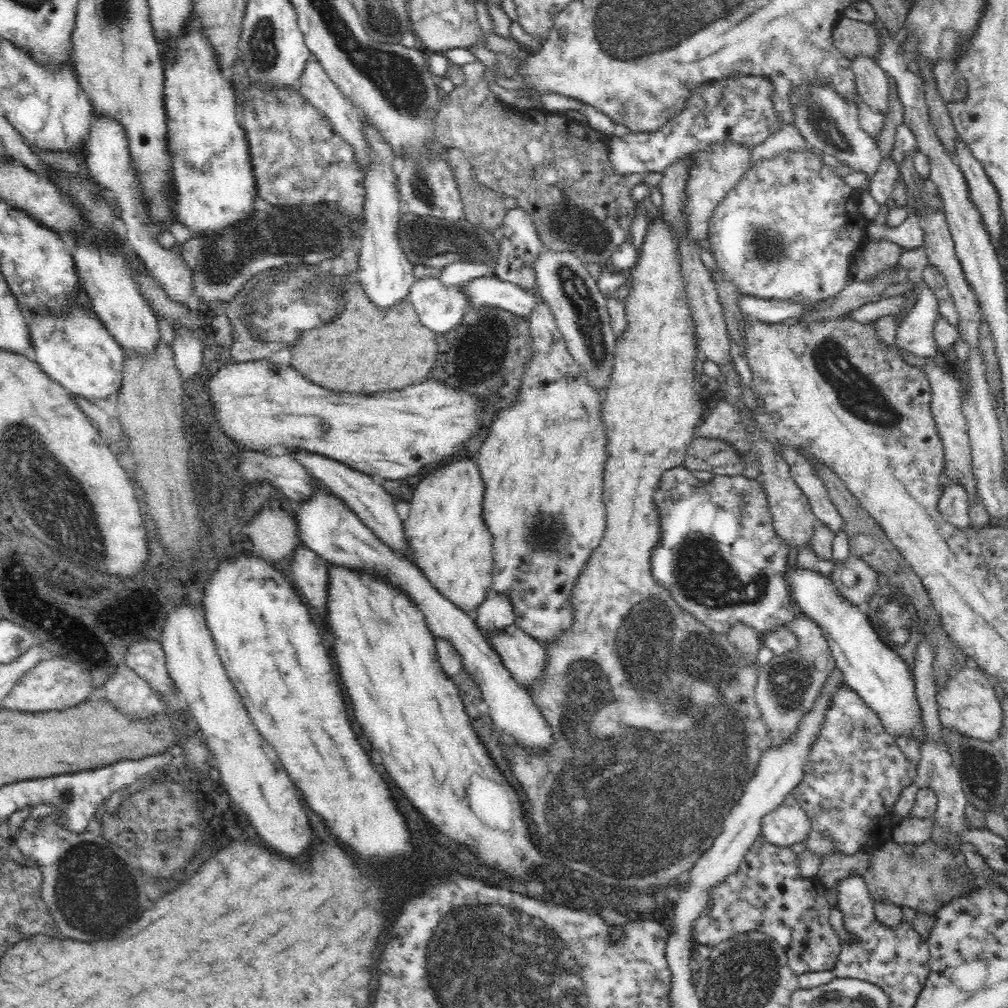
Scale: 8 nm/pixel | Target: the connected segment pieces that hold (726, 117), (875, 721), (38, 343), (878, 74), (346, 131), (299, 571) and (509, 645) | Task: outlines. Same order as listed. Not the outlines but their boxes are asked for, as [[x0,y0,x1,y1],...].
[[608,75,780,175],[793,683,917,854],[30,308,124,401],[851,56,888,115],[298,58,370,173],[292,546,329,615],[483,623,546,685]]

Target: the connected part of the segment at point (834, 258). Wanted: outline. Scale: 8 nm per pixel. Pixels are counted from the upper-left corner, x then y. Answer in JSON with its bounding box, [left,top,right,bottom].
[707,146,870,305]

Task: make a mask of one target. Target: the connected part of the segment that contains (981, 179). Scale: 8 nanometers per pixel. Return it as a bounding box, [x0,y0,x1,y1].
[955,138,1004,242]

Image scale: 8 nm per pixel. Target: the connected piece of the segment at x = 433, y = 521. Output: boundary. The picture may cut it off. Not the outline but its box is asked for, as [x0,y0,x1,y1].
[403,462,493,614]

